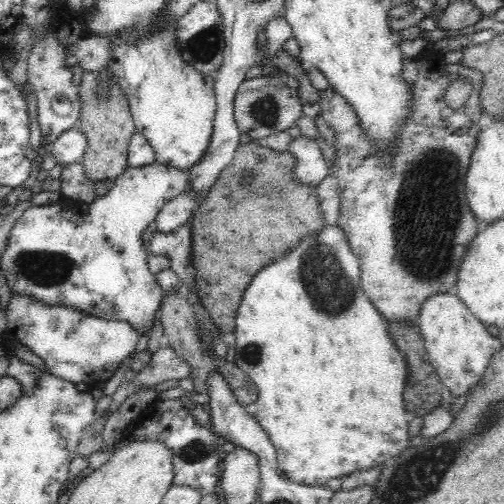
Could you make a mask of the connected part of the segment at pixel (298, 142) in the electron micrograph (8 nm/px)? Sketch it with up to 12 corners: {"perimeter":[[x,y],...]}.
{"perimeter":[[298,136],[290,143],[292,176],[317,186],[329,174],[314,139]]}

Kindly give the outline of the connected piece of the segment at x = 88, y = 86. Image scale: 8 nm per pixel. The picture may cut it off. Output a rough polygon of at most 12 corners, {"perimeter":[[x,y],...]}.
{"perimeter":[[100,72],[80,82],[80,162],[95,182],[127,167],[136,127],[116,83],[99,98]]}

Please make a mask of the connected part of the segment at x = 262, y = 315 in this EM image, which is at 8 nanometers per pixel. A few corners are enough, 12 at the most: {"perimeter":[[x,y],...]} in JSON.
{"perimeter":[[340,227],[250,280],[234,363],[280,472],[412,443],[407,364]]}

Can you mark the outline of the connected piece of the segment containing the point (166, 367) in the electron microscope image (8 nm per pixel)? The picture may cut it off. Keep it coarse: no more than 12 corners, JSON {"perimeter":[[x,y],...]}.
{"perimeter":[[171,348],[119,385],[105,414],[116,412],[138,388],[189,376],[189,364]]}

